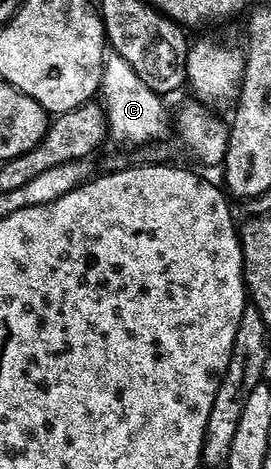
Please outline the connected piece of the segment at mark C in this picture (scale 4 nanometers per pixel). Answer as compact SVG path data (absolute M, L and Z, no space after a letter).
M113 51L107 52L106 61L102 64L102 84L100 86L100 104L102 112L106 114L106 127L109 140L123 141L126 145L142 145L145 141L152 141L156 137L165 135L165 129L168 129L168 113L162 106L163 98L157 93L153 93L120 59L120 55Z

